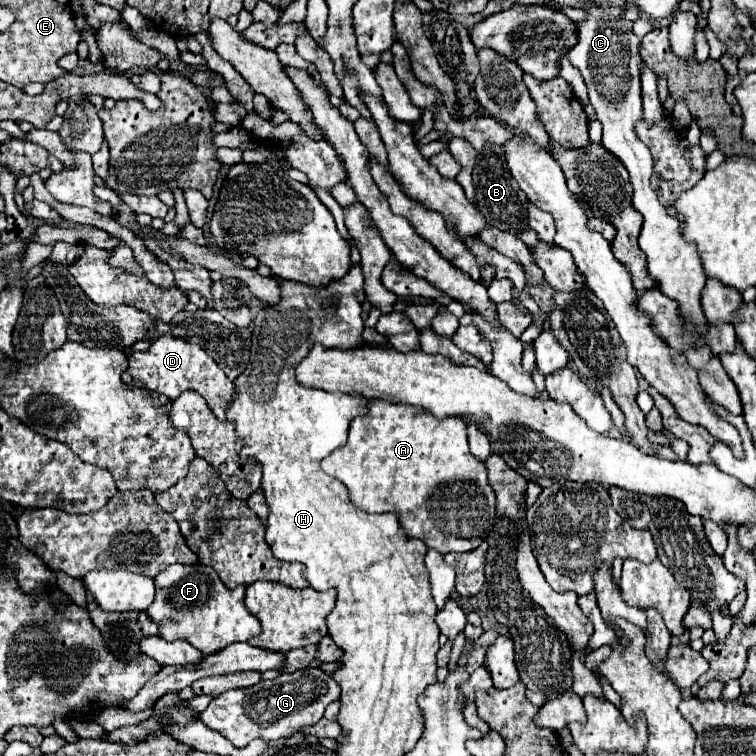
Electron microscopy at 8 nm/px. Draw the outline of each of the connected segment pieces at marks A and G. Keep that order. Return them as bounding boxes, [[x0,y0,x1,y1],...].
[[321,401,495,553],[199,667,339,747]]

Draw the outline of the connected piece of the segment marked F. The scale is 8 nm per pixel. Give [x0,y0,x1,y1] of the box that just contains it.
[147,565,261,653]

